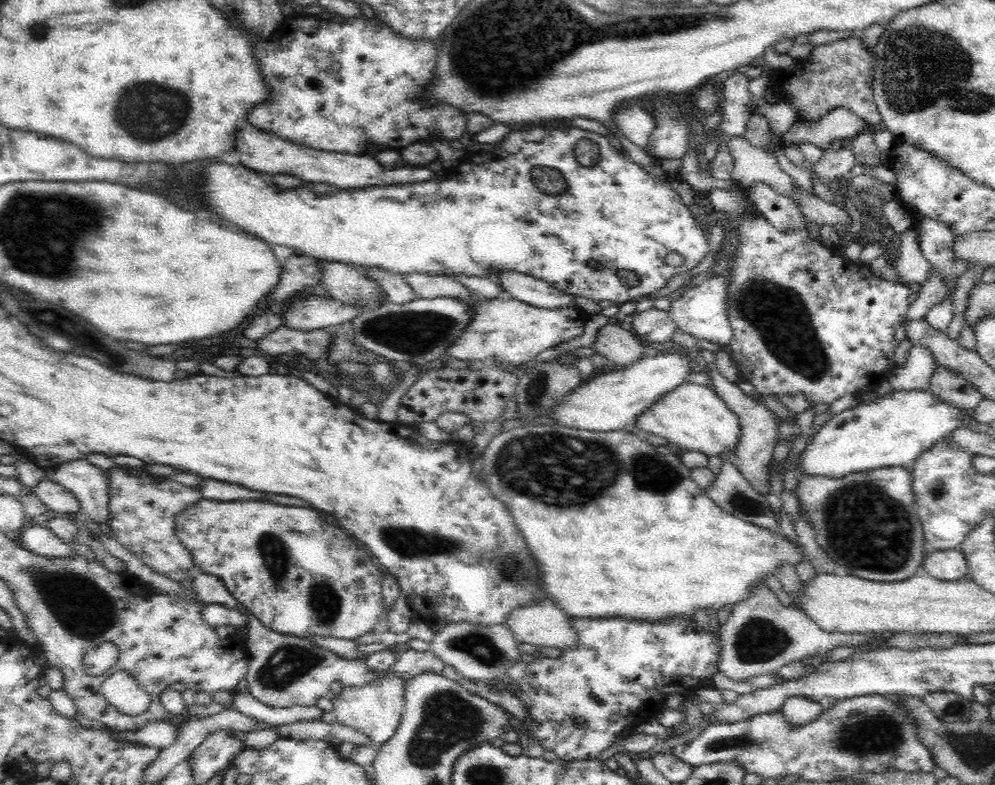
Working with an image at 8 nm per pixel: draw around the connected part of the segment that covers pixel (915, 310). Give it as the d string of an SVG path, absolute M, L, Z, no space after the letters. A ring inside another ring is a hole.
M932 266L932 274L930 279L924 284L920 285L919 293L913 294L908 312L905 316L907 320L924 319L926 313L938 303L944 300L944 297L949 293L949 286L940 280L935 268Z

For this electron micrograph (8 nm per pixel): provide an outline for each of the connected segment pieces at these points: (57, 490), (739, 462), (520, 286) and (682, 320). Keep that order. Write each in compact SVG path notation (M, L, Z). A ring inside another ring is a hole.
M42 478L32 492L46 505L52 515L77 513L80 510L80 500L64 486L53 480Z
M718 369L712 370L710 376L714 378L712 388L716 394L724 400L726 406L740 418L740 440L738 446L734 450L735 462L744 478L752 485L752 487L763 496L768 496L770 492L770 470L769 464L772 460L772 452L774 447L778 444L778 421L776 421L776 414L768 409L760 401L752 398L742 391L738 384L732 383L725 379L724 376L718 372Z
M504 270L500 274L492 275L494 280L501 284L503 290L509 292L511 298L521 300L526 304L550 310L570 308L575 305L571 294L558 290L554 285L536 279L534 276L515 270Z
M721 274L710 277L700 286L686 289L678 300L672 301L670 317L680 330L691 334L694 338L728 347L734 338L728 319L728 285L729 279Z

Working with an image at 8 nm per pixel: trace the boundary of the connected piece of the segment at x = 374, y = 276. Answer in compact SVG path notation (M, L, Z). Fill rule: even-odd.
M364 266L361 270L363 273L367 270L366 278L380 285L387 294L387 300L392 304L406 304L416 300L414 289L404 281L402 274L375 266Z

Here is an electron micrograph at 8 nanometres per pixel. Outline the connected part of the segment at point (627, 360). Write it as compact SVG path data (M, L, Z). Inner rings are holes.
M608 323L599 330L592 347L606 356L609 362L614 362L623 369L645 357L642 345L636 341L634 332L614 323Z

